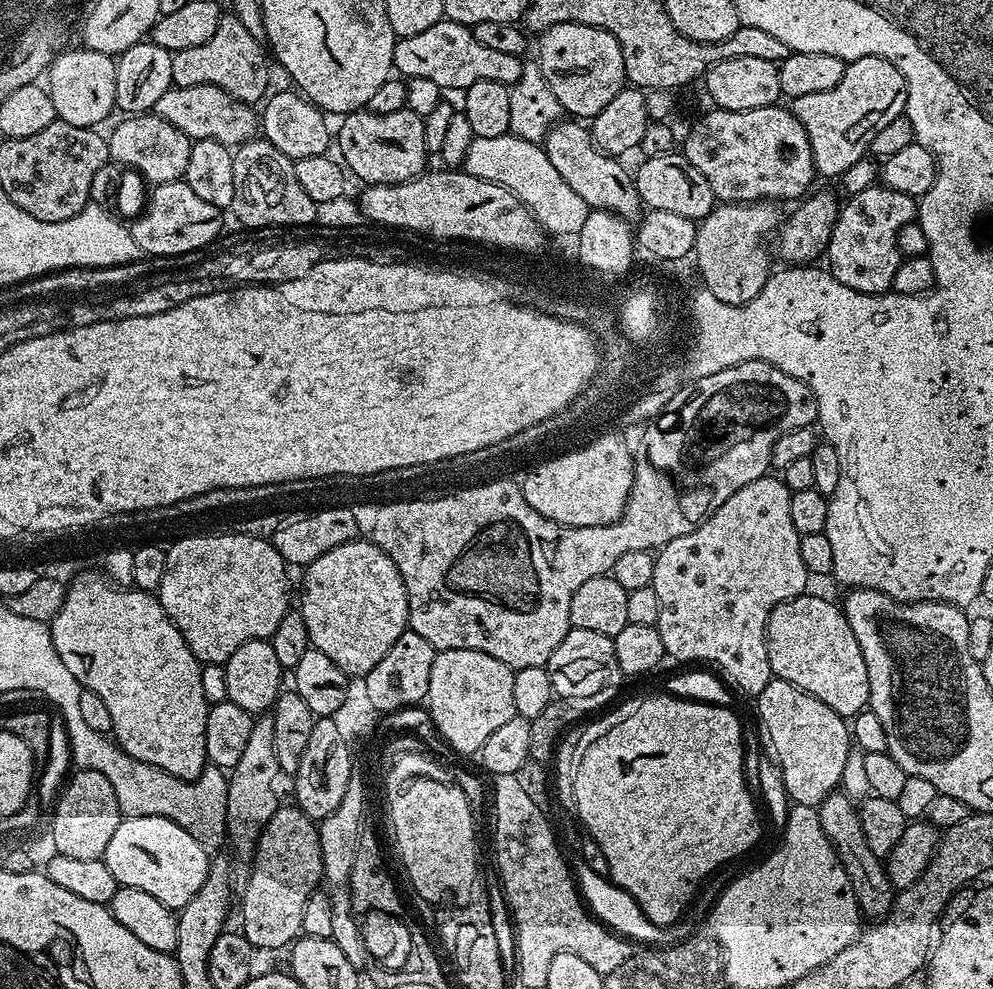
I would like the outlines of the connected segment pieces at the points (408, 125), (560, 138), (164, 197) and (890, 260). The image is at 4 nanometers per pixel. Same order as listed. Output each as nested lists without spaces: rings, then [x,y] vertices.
[[[409,108],[398,110],[394,114],[374,114],[367,110],[347,113],[340,124],[340,152],[347,171],[369,184],[401,184],[412,180],[425,171],[424,163],[430,159],[430,153],[424,144],[424,117],[414,114]]]
[[[564,118],[553,125],[542,143],[550,163],[565,178],[566,183],[588,204],[592,210],[615,212],[624,220],[635,221],[641,215],[642,205],[636,189],[636,181],[631,171],[620,165],[614,156],[607,156],[594,141],[591,131],[583,123],[572,118]]]
[[[184,179],[155,185],[151,191],[144,213],[130,224],[134,242],[145,257],[184,256],[206,247],[219,234],[221,209],[198,198]]]
[[[883,186],[862,188],[849,196],[852,197],[841,203],[830,234],[826,268],[834,278],[838,278],[838,282],[842,282],[842,286],[878,296],[891,289],[902,259],[896,239],[907,223],[917,219],[918,204],[910,194],[901,194]]]

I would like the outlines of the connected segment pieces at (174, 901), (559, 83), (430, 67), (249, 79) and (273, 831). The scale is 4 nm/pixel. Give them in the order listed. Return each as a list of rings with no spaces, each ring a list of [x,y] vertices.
[[[129,816],[121,819],[102,858],[106,866],[110,866],[110,874],[114,874],[117,885],[146,890],[146,894],[158,898],[162,906],[179,910],[194,898],[194,894],[198,894],[198,890],[202,890],[202,882],[206,882],[208,873],[210,852],[194,837],[186,834],[182,826],[170,822],[170,818]]]
[[[559,24],[550,26],[550,30],[539,33],[540,56],[538,63],[545,75],[546,82],[554,92],[563,111],[572,118],[591,118],[599,114],[609,102],[626,86],[624,63],[622,62],[622,46],[618,46],[618,38],[601,28],[589,24]]]
[[[447,18],[427,30],[422,30],[422,34],[399,37],[392,59],[392,67],[401,77],[430,78],[430,82],[438,82],[441,90],[463,90],[474,86],[474,82],[483,80],[511,86],[518,82],[524,63],[521,57],[514,54],[501,54],[482,46],[474,39],[469,25],[459,24]]]
[[[224,14],[221,15],[218,30],[214,30],[213,36],[211,36],[207,42],[202,42],[202,46],[190,46],[186,50],[182,50],[173,55],[172,83],[178,88],[202,86],[203,84],[218,86],[222,90],[226,90],[226,94],[230,94],[236,100],[240,100],[244,104],[256,106],[259,105],[270,92],[270,87],[268,88],[270,72],[268,76],[267,59],[269,60],[269,57],[266,55],[265,47],[261,44],[261,41],[256,40],[234,15]]]
[[[277,807],[256,842],[250,864],[252,873],[244,884],[244,905],[240,908],[244,915],[244,937],[256,950],[287,949],[301,935],[302,910],[322,884],[324,867],[317,821],[298,807]]]

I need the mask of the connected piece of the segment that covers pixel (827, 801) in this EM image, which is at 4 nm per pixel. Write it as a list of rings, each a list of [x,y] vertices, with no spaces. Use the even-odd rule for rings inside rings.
[[[837,790],[823,800],[816,813],[823,832],[835,849],[843,869],[846,870],[848,884],[856,895],[861,917],[868,922],[879,922],[891,913],[897,889],[893,888],[883,861],[868,848],[861,828],[859,811],[851,803],[853,804],[853,801],[847,793]]]

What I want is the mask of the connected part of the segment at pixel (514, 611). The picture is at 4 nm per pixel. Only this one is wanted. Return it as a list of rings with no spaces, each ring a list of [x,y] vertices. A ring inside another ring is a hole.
[[[747,360],[738,366],[718,370],[718,374],[701,376],[695,383],[696,393],[691,393],[687,397],[688,406],[683,409],[682,414],[672,420],[662,422],[660,427],[643,429],[644,449],[638,452],[634,460],[636,477],[632,483],[624,512],[612,525],[594,526],[585,531],[583,536],[588,544],[572,544],[573,533],[562,530],[562,525],[558,522],[540,516],[538,510],[534,510],[530,506],[530,502],[526,502],[523,487],[517,481],[515,484],[512,478],[489,480],[488,483],[478,484],[474,488],[462,488],[455,492],[442,494],[436,500],[394,500],[381,503],[377,507],[380,509],[372,516],[370,539],[392,559],[394,566],[398,566],[398,570],[402,574],[402,582],[406,586],[406,598],[408,599],[408,628],[422,634],[422,638],[426,638],[426,642],[430,642],[430,646],[434,646],[437,652],[478,650],[482,654],[490,654],[490,658],[498,658],[498,662],[502,662],[507,668],[513,670],[530,666],[545,667],[550,654],[554,654],[554,650],[558,650],[558,642],[562,642],[562,638],[566,638],[570,627],[570,598],[574,594],[574,590],[578,590],[578,586],[582,586],[582,582],[587,582],[590,578],[609,575],[614,562],[618,562],[618,558],[622,558],[622,554],[626,554],[626,550],[642,550],[643,552],[659,550],[664,547],[666,537],[668,540],[673,540],[682,538],[682,534],[690,534],[698,525],[706,522],[710,518],[710,514],[714,514],[714,510],[718,510],[718,506],[722,506],[722,502],[726,502],[726,498],[730,498],[730,494],[738,494],[738,490],[742,490],[742,486],[750,486],[750,482],[766,475],[772,468],[772,448],[782,434],[799,428],[810,428],[817,423],[816,399],[810,386],[806,386],[798,378],[790,378],[790,374],[778,370],[778,366],[770,366],[761,360]]]

